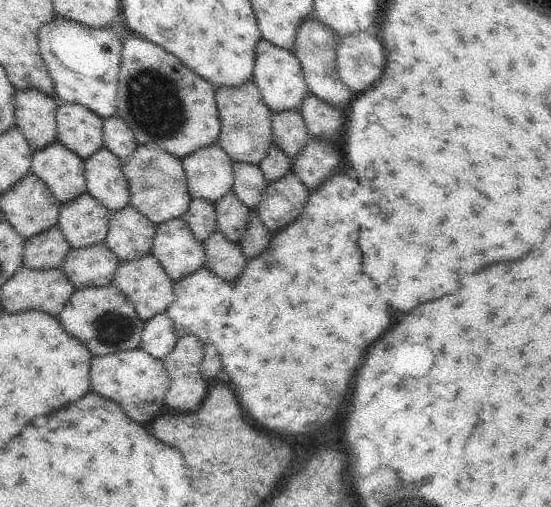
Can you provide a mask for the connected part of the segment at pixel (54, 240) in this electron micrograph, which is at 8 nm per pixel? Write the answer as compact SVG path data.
M58 225L40 232L25 241L23 264L33 270L49 270L59 268L65 262L71 250Z

